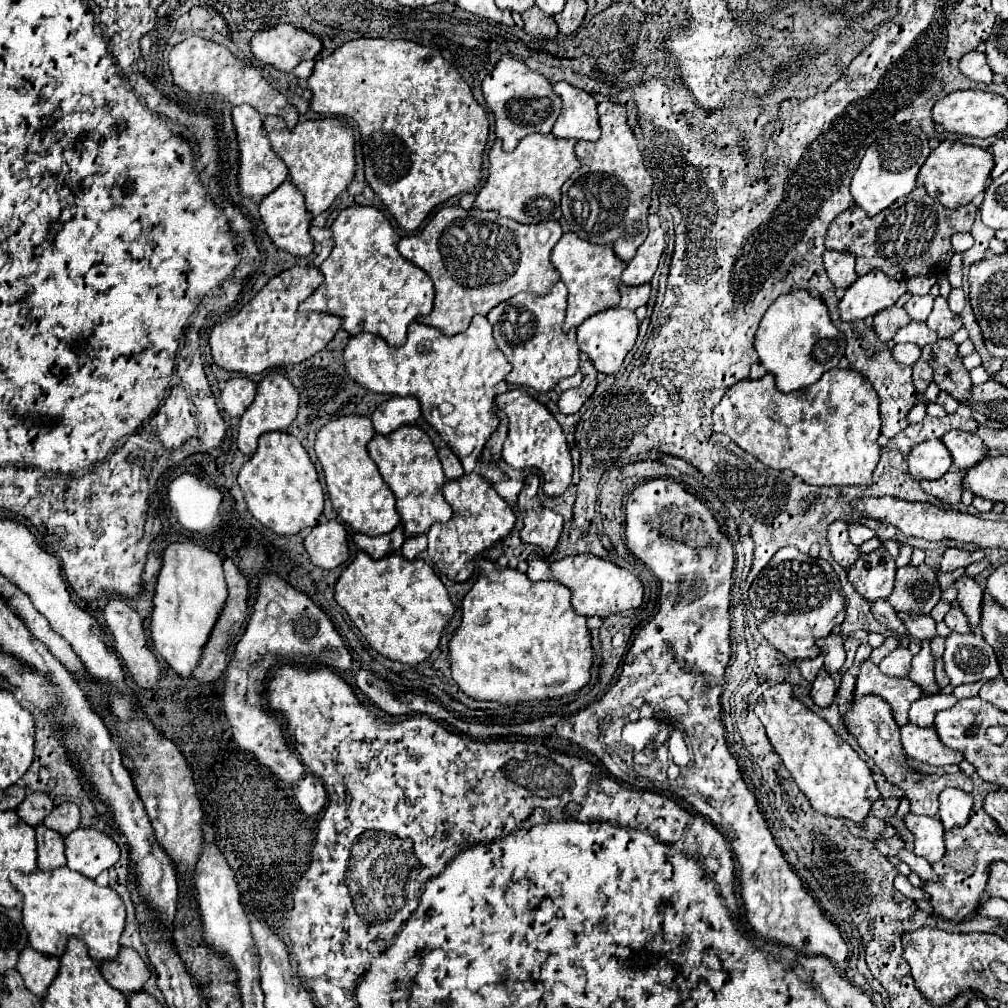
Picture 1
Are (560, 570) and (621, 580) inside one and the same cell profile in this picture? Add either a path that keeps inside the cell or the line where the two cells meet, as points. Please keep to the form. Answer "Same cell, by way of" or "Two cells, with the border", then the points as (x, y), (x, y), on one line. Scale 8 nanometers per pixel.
Same cell, by way of (590, 580)

